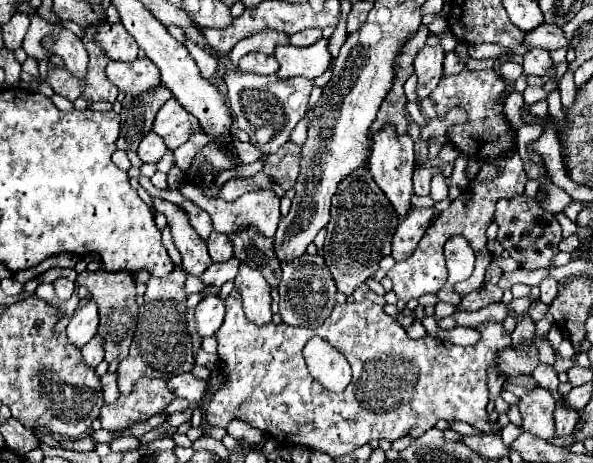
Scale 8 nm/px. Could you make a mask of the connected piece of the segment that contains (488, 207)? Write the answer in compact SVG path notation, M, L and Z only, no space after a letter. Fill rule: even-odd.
M508 150L506 156L498 156L494 160L494 166L498 166L498 176L490 178L490 180L478 180L474 178L470 184L468 184L468 190L462 192L452 204L448 210L440 212L434 222L428 226L426 234L422 236L422 240L418 242L416 250L412 252L412 256L408 256L406 260L398 260L394 264L392 270L388 270L388 278L392 280L394 284L394 294L402 300L402 302L410 302L410 298L420 298L424 294L438 294L438 290L444 288L446 284L446 262L444 262L444 244L450 236L454 234L460 234L464 236L474 254L476 254L476 266L474 266L474 272L468 280L460 282L454 286L454 292L458 292L460 296L466 296L474 290L480 290L484 286L484 272L488 268L488 264L492 262L492 254L488 252L486 248L486 228L490 226L492 218L494 218L494 206L500 198L510 198L514 194L524 194L524 184L528 180L526 172L524 172L524 162L518 154L518 150ZM516 188L516 192L512 192Z

